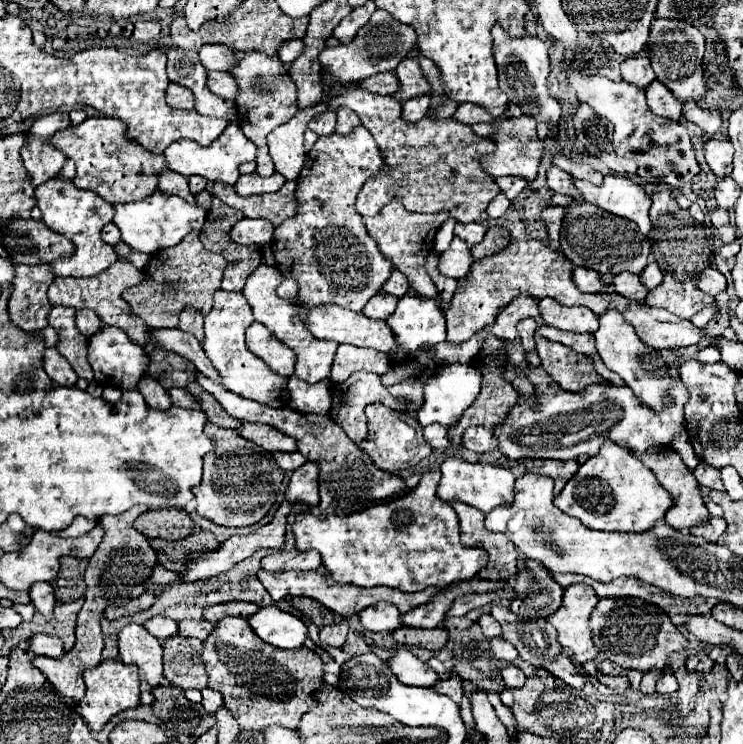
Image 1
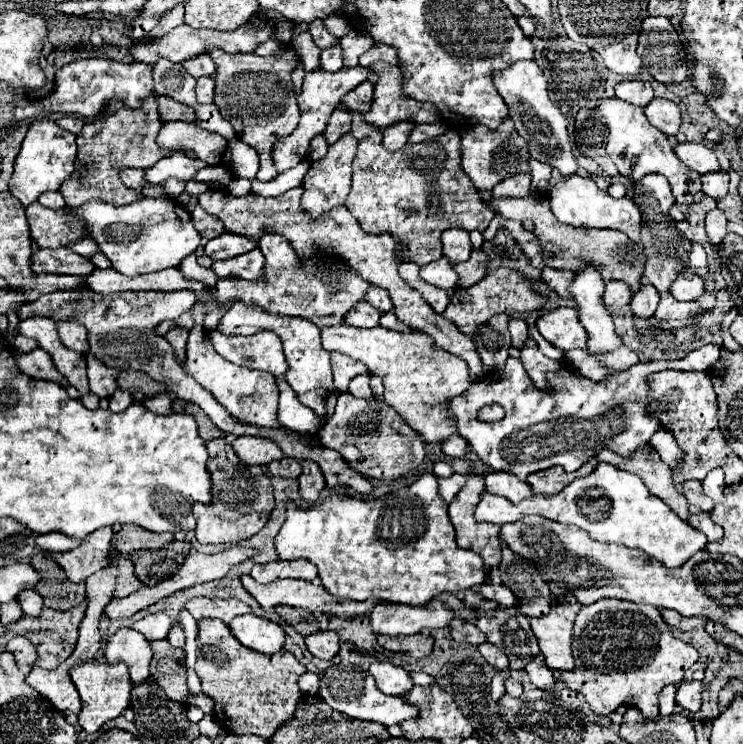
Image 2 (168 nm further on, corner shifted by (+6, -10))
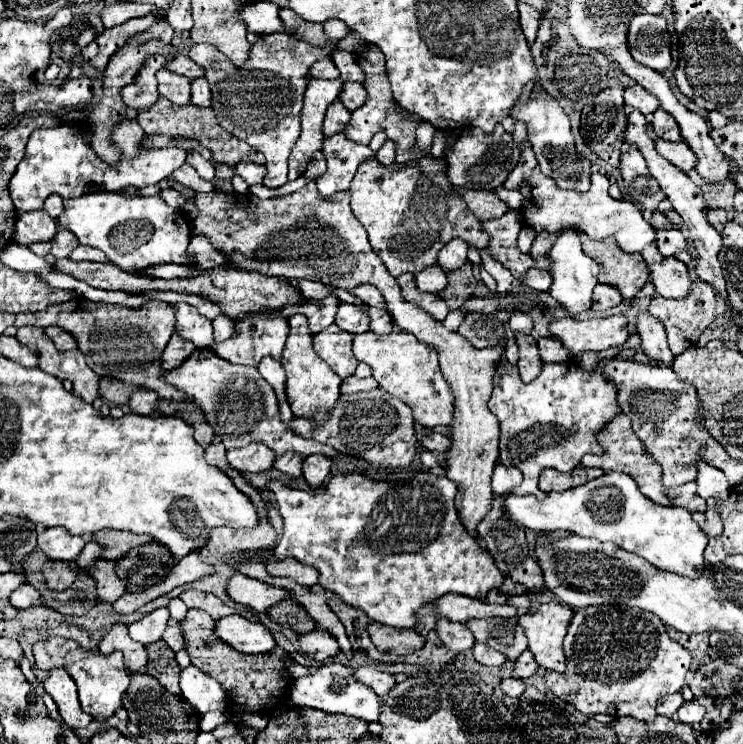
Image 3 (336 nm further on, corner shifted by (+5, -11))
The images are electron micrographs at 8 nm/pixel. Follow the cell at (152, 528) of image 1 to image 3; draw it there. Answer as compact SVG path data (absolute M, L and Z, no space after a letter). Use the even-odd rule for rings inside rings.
M101 530L93 536L93 540L103 544L101 558L107 558L107 560L119 560L135 546L143 546L143 544L153 542L151 536L139 536L139 534L133 534L127 530Z

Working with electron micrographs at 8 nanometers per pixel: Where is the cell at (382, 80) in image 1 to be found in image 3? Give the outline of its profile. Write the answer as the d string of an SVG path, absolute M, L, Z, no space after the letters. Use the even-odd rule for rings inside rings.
M345 82L339 100L353 112L355 108L363 106L363 100L367 100L367 90L359 82Z

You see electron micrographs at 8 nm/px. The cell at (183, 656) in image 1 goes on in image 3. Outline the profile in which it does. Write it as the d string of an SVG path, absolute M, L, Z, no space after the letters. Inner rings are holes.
M157 640L153 644L145 646L149 652L149 664L147 674L157 678L171 694L181 694L179 688L179 674L181 666L175 660L175 652L165 644L165 640Z

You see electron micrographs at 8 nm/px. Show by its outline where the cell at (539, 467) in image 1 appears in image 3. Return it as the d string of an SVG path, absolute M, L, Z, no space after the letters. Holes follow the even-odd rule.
M579 466L577 472L569 472L569 474L563 474L555 468L549 468L539 478L539 490L543 490L543 492L565 492L573 486L585 484L587 480L601 476L601 474L603 474L603 470L587 468L587 466Z

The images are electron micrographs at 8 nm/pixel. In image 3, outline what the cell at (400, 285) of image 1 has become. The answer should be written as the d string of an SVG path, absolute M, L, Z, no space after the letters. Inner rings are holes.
M367 284L357 286L357 288L353 290L353 294L355 294L357 298L361 298L363 304L367 304L367 306L375 306L375 308L385 308L385 306L387 306L385 300L383 300L383 296L381 296L381 292L379 292L375 286L367 286Z

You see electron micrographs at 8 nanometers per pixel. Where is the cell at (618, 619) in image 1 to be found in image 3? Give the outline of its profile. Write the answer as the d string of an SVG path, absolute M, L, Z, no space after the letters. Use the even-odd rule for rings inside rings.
M589 606L589 608L583 608L583 610L577 610L573 614L573 620L569 624L569 630L567 630L567 636L565 636L565 656L567 656L567 670L565 672L551 672L547 670L545 672L545 682L547 686L551 688L551 692L555 696L559 696L561 700L573 704L577 710L581 710L583 714L587 716L597 716L597 714L609 714L609 716L633 716L637 720L643 720L647 724L651 724L657 716L655 712L655 706L657 706L657 700L665 694L673 694L673 692L679 692L683 686L685 686L685 676L689 672L689 664L693 660L693 654L683 648L679 642L675 642L667 630L665 630L665 624L651 612L643 612L641 608L623 608L623 606Z

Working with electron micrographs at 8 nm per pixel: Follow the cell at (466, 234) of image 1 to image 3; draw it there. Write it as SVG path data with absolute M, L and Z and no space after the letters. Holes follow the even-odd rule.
M449 240L437 256L437 262L441 268L445 268L445 272L457 270L467 262L467 242L465 240Z

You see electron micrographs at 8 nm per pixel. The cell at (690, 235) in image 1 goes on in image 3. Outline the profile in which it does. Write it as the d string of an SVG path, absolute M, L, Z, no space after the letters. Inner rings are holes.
M625 146L621 154L621 174L625 182L625 192L631 198L639 200L641 210L655 212L657 204L665 200L663 190L659 188L657 180L649 174L645 158L633 146Z

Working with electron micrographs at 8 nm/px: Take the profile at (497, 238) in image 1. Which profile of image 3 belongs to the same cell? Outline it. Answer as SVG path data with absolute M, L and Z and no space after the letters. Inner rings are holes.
M467 262L463 268L459 268L459 272L449 272L447 274L449 284L447 284L447 288L443 288L439 292L439 296L447 302L447 306L451 310L461 308L463 302L473 294L475 286L477 286L477 280L473 278L471 268L473 268L473 264Z

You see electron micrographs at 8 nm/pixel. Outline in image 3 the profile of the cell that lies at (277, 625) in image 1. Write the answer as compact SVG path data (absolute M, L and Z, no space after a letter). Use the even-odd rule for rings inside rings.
M231 614L217 620L215 634L235 650L247 654L271 652L277 646L273 634L261 622L251 622L241 614Z

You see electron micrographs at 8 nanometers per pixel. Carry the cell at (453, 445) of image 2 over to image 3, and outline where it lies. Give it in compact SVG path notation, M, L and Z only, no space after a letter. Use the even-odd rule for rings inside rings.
M437 432L427 434L421 444L425 446L425 450L439 452L439 454L445 454L445 452L451 448L451 440L449 440L447 436L443 436L443 434L437 434Z

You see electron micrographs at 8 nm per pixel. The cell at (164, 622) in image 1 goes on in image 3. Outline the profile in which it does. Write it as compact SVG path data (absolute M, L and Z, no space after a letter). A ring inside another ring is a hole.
M157 608L145 618L129 624L129 636L141 644L151 644L155 640L161 640L167 624L169 624L169 610Z

